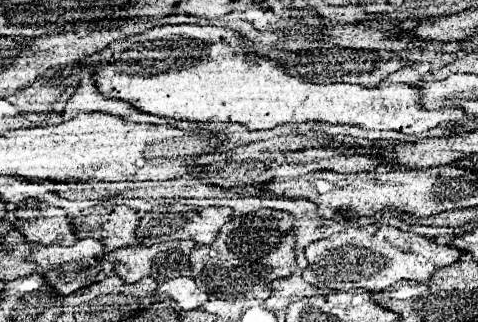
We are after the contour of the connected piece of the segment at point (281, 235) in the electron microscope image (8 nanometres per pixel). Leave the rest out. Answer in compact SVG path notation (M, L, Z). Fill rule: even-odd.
M260 209L244 217L232 217L214 239L212 247L194 247L190 253L190 277L216 299L262 299L270 297L272 281L296 267L294 259L294 217L284 211Z

